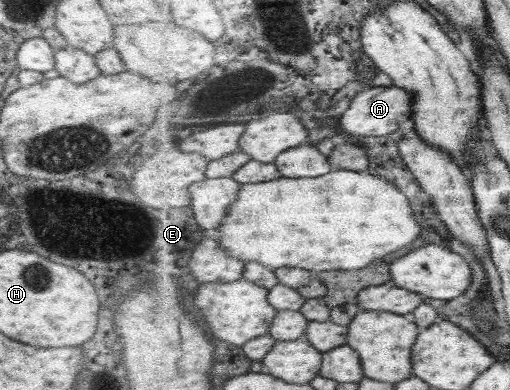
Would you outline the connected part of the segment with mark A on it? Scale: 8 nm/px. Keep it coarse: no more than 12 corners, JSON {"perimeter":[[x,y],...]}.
{"perimeter":[[389,81],[361,92],[338,139],[395,133],[414,97]]}

